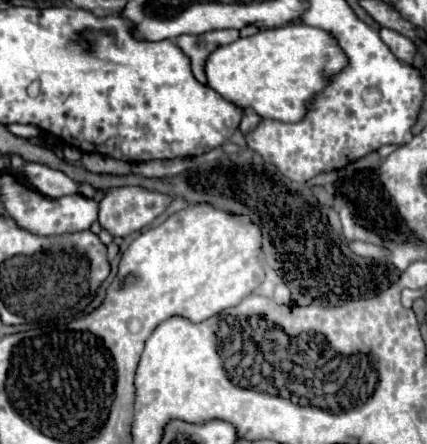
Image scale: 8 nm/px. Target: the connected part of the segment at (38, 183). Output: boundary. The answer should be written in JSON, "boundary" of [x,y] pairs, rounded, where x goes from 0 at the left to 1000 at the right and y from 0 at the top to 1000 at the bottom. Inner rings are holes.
{"boundary":[[[61,367],[47,390],[56,394],[61,412],[89,430],[94,439],[103,444],[117,444],[117,448],[136,448],[136,444],[150,444],[150,439],[169,439],[169,435],[183,435],[183,417],[159,399],[150,394],[145,385],[131,385],[131,381],[117,381],[108,372],[94,372],[94,367]]]}

